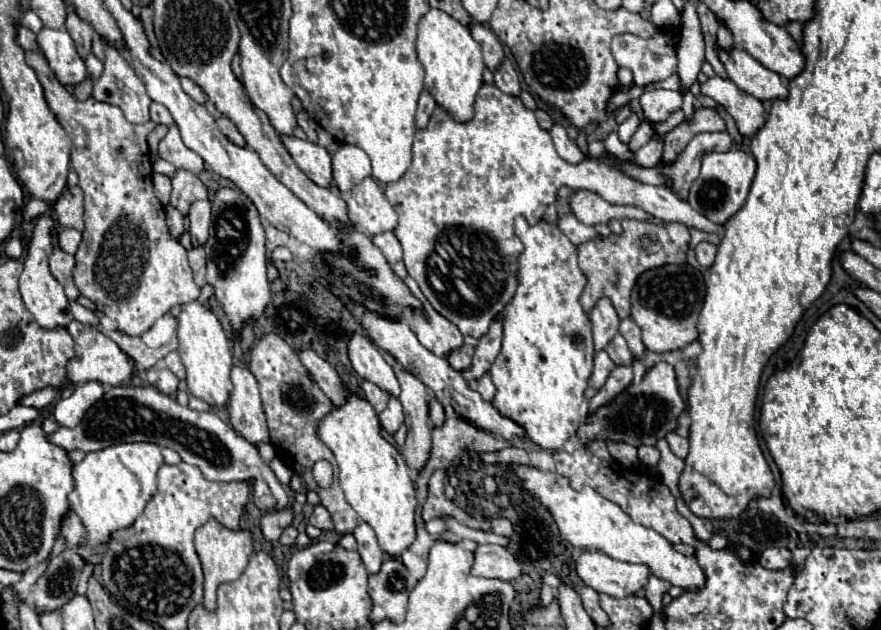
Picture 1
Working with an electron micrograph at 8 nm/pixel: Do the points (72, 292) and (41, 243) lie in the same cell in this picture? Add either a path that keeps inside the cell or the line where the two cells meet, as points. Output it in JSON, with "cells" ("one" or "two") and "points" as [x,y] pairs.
{"cells":"two","points":[[56,244],[55,248],[52,248],[52,253],[48,256],[49,267],[53,277],[63,286],[65,295],[70,301]]}

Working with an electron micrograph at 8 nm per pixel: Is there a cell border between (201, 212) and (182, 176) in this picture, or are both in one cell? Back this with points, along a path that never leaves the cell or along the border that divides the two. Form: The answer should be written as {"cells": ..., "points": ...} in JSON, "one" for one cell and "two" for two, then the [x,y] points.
{"cells":"two","points":[[186,218],[189,214],[191,205],[195,201],[208,200]]}

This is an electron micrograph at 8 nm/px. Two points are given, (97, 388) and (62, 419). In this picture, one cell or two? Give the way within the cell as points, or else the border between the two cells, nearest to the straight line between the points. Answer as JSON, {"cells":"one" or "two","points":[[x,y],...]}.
{"cells":"one","points":[[81,404],[65,411]]}

